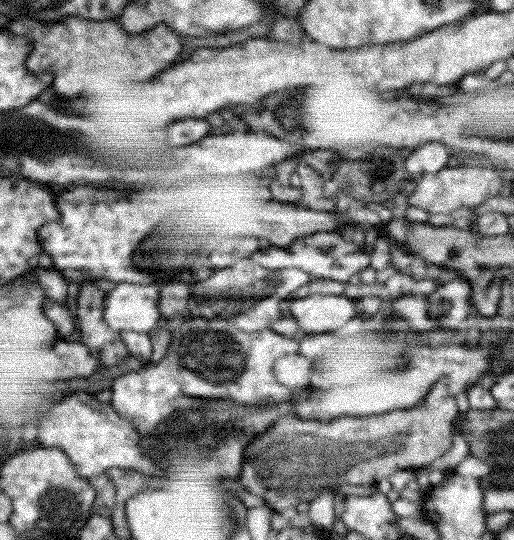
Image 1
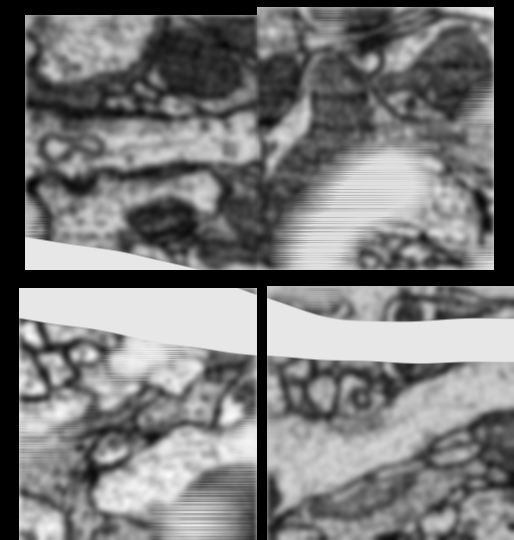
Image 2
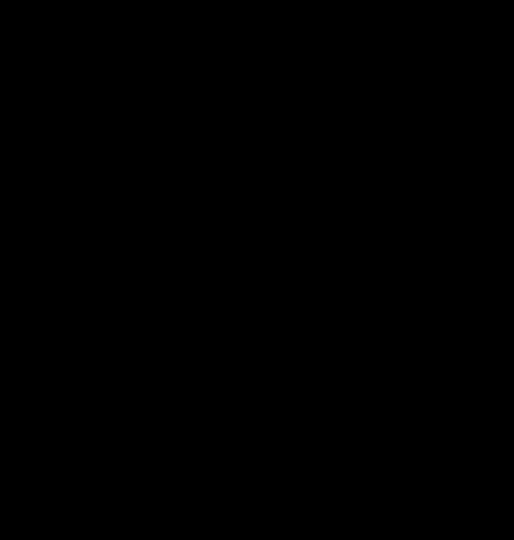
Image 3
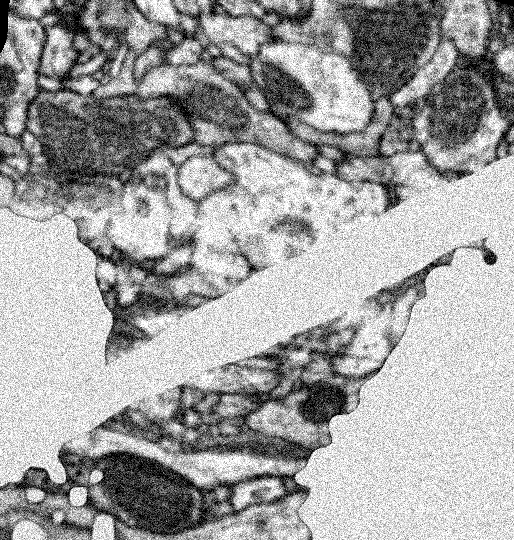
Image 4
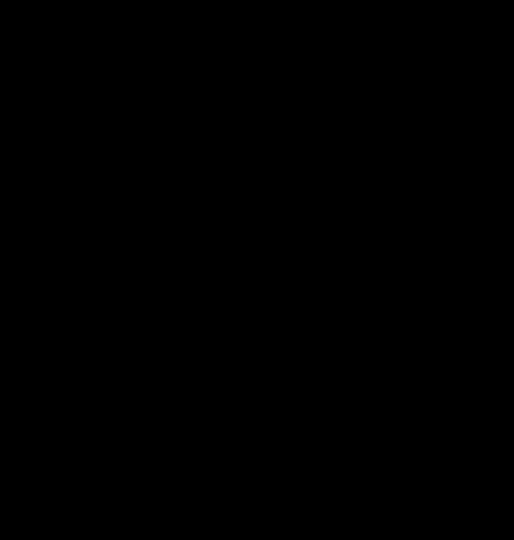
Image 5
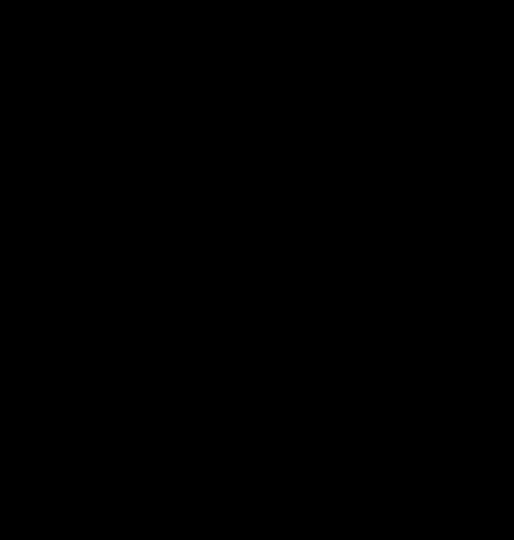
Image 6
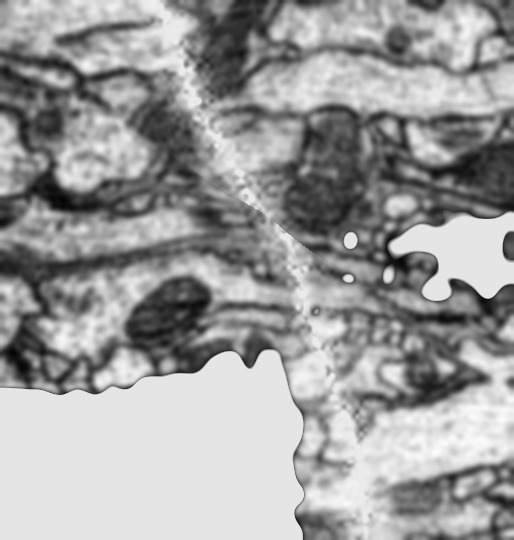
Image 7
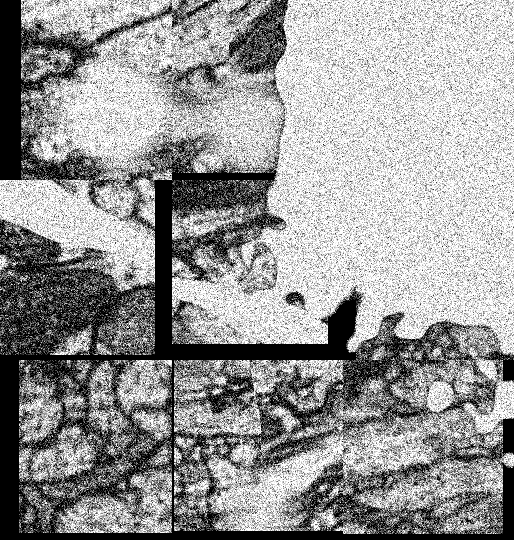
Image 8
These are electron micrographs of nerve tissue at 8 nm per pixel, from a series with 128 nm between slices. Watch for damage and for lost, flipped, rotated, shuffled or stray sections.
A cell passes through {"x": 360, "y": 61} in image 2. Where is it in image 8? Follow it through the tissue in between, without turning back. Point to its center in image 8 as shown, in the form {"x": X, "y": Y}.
{"x": 197, "y": 82}

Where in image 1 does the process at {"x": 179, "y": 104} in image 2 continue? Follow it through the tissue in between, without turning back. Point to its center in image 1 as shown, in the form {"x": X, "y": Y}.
{"x": 184, "y": 133}

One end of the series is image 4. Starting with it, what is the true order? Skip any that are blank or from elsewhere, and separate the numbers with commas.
4, 1, 8, 7, 2

